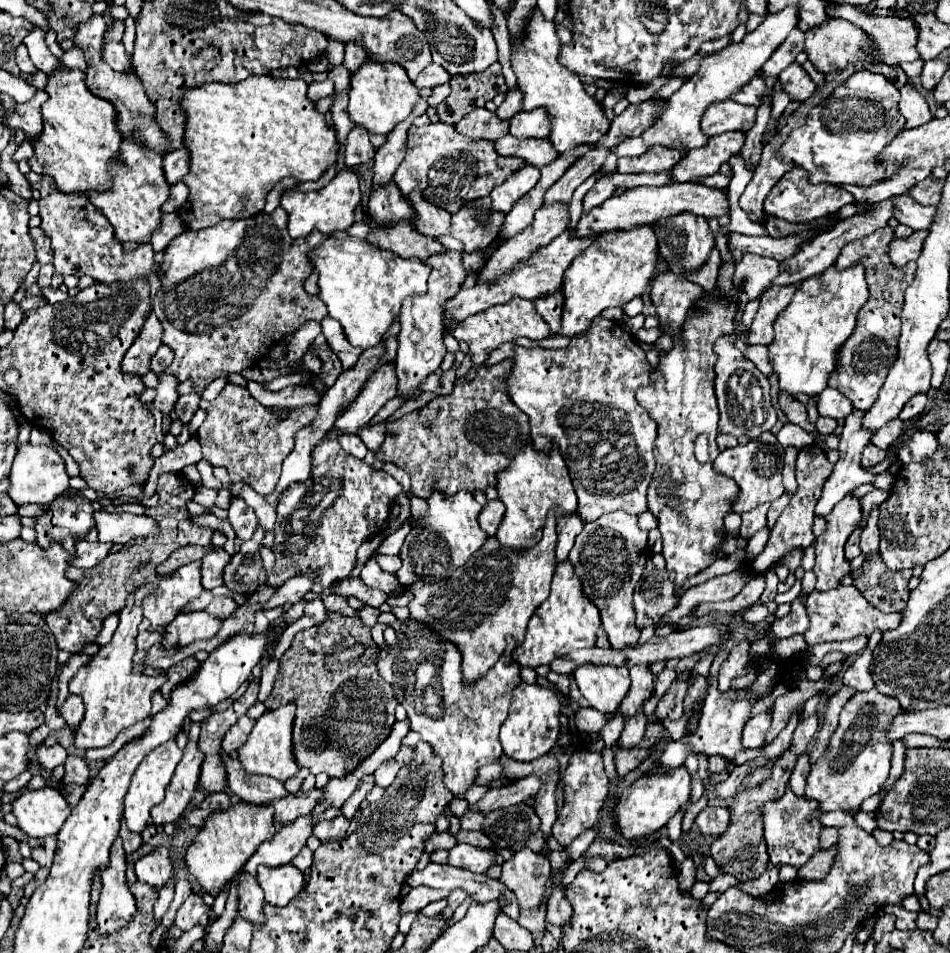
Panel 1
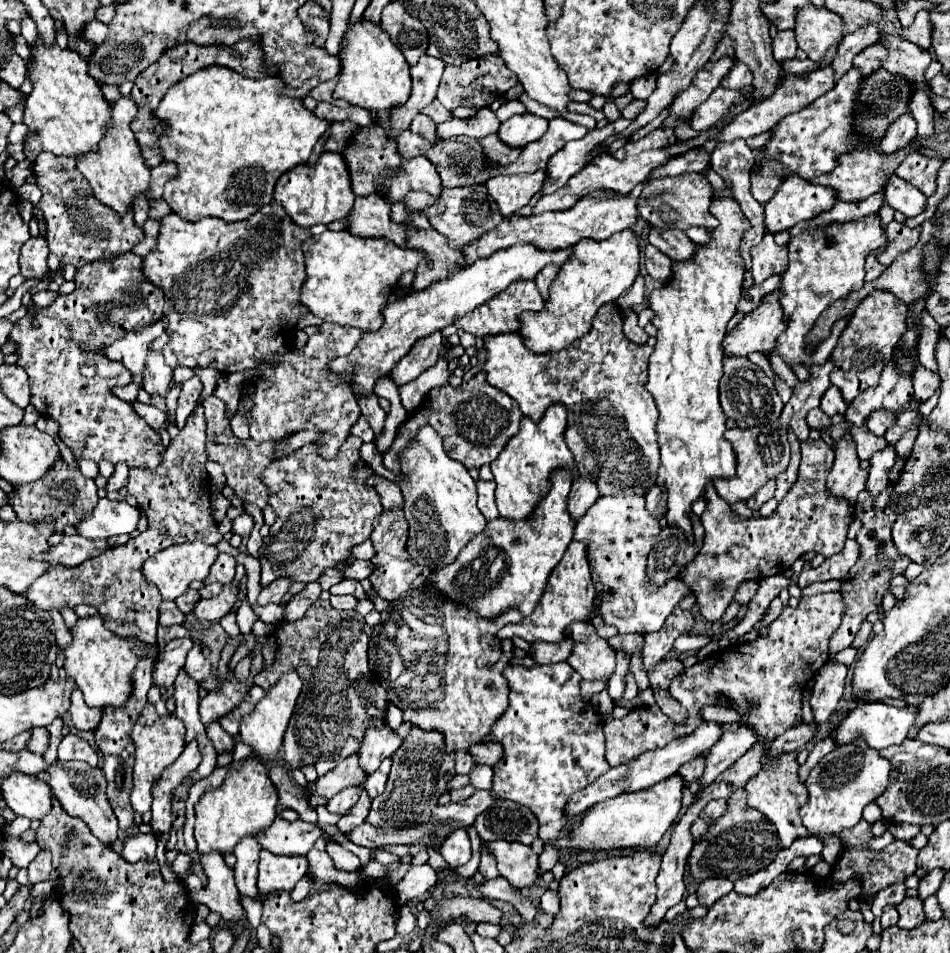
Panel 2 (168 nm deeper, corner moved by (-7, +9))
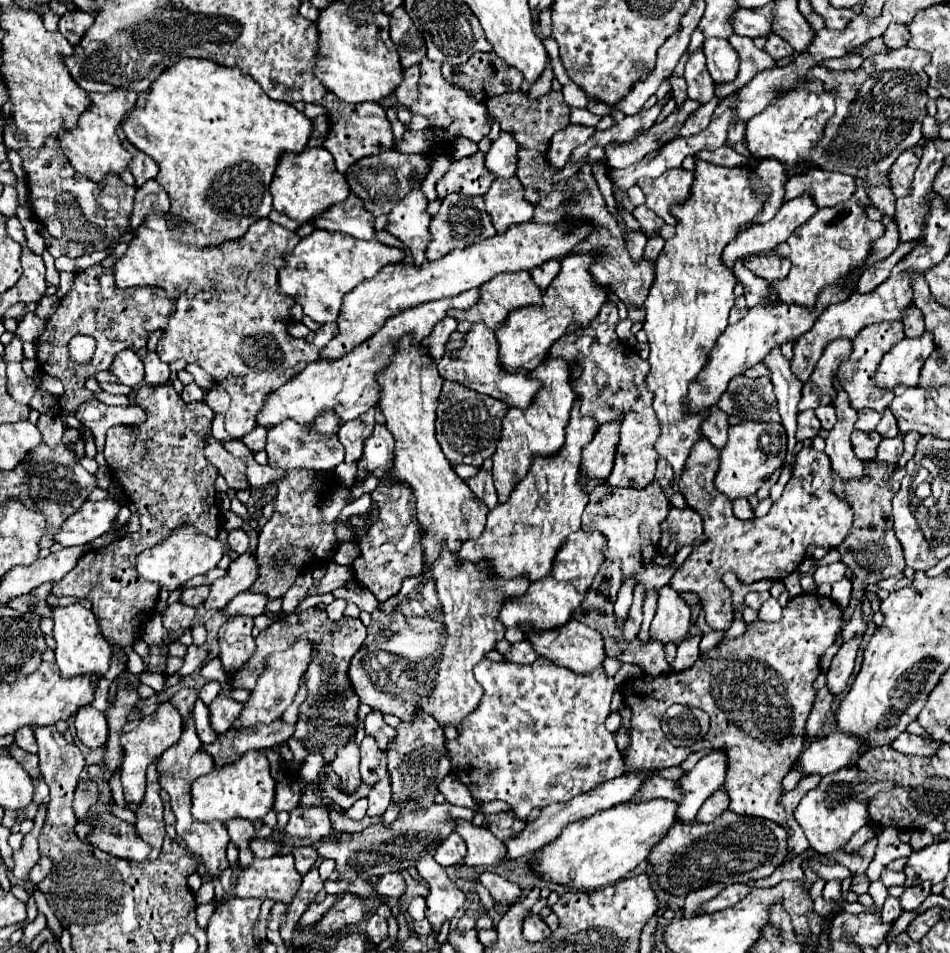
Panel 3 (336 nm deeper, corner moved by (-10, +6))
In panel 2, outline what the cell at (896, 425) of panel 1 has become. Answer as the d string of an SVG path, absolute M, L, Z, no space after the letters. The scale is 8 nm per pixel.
M878 408L878 410L870 412L870 416L866 418L866 428L876 436L884 436L884 432L890 424L894 424L894 414L886 408Z

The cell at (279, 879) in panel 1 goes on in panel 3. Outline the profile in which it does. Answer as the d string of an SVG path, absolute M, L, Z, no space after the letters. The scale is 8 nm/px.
M293 855L255 859L251 867L239 871L235 895L273 899L289 905L301 887L301 879L303 877L295 869Z

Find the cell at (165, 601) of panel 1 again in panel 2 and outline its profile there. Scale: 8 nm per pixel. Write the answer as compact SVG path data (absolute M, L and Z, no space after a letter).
M186 542L186 544L170 546L170 548L156 552L152 558L148 558L142 564L142 574L158 586L162 600L176 600L188 590L188 584L192 580L204 580L208 576L208 570L216 558L218 558L216 546L210 546L204 542Z

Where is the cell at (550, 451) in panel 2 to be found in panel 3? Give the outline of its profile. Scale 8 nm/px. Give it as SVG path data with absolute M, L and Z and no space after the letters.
M545 359L531 373L535 379L541 379L545 387L537 393L527 411L511 407L503 419L503 433L493 455L493 481L497 487L499 503L507 503L511 491L523 479L535 457L551 457L559 453L565 445L565 427L569 423L569 411L575 403L575 393L569 385L569 367L563 359Z

